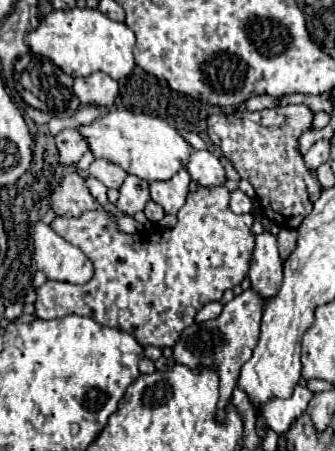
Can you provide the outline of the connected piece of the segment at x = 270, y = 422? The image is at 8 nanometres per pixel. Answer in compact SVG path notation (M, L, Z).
M297 386L293 390L291 398L271 398L267 404L261 406L261 416L265 418L265 424L269 430L283 434L293 424L293 420L305 412L307 402L313 398L313 392L309 392L303 386Z

